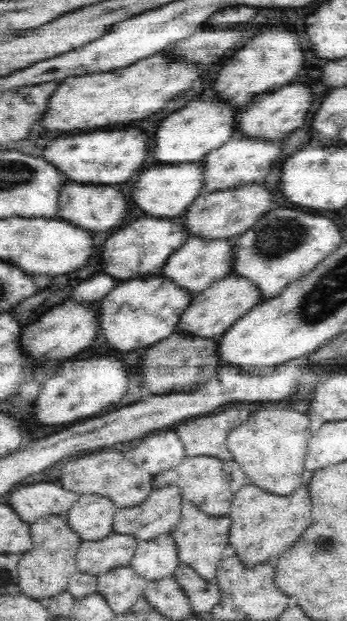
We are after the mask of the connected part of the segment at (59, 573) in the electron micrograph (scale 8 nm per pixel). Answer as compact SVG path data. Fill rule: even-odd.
M49 515L30 524L33 548L21 554L18 569L18 584L21 595L42 600L67 591L71 576L77 571L76 554L83 541L67 523L65 515Z

